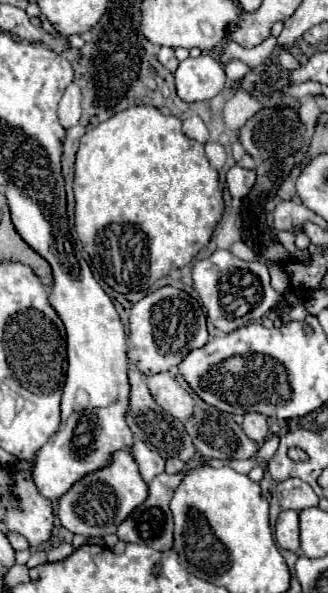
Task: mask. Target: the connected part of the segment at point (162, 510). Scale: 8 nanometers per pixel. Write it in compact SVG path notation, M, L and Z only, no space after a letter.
M159 474L149 482L149 496L143 504L139 504L117 528L117 536L123 542L135 542L135 544L145 544L153 550L171 550L173 546L173 520L171 520L171 510L169 510L169 500L179 486L179 480L183 480L183 474Z

